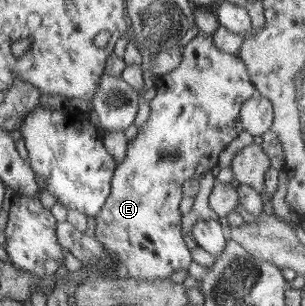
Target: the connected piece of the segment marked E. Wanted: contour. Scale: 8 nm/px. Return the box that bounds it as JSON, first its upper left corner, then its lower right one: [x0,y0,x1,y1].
[93,31,256,282]

